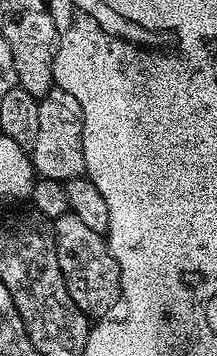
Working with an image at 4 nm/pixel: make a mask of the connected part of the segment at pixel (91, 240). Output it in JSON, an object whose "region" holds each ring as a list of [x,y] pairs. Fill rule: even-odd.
{"region":[[[72,213],[61,214],[53,219],[54,237],[58,243],[58,263],[62,265],[62,275],[68,288],[68,296],[91,320],[102,320],[115,305],[119,305],[122,297],[120,284],[120,268],[112,256],[103,235],[92,232],[80,220],[80,216]]]}

